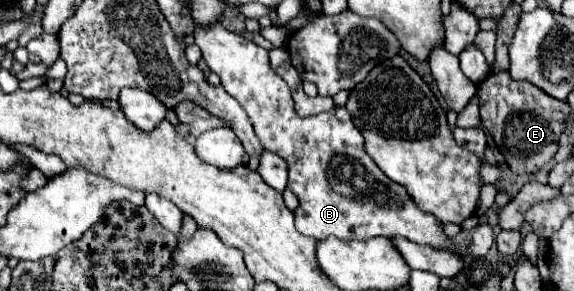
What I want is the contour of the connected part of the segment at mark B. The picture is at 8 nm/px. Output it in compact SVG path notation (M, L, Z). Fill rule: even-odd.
M220 22L212 26L194 26L194 44L200 46L202 58L208 64L208 68L220 76L220 82L224 90L240 102L244 112L250 116L256 136L264 142L264 148L268 152L274 152L282 158L286 158L290 166L290 178L288 188L298 196L300 206L294 210L296 216L296 230L304 236L326 240L328 236L336 236L340 240L366 240L374 236L402 236L422 246L432 246L434 250L452 250L462 256L470 256L472 260L482 260L490 246L494 244L494 234L488 224L476 226L472 240L466 248L454 248L452 240L444 234L442 222L418 208L418 204L410 198L410 194L404 190L402 184L396 184L390 180L376 162L364 152L364 142L360 130L352 124L352 118L346 108L332 108L330 112L322 112L318 116L300 118L294 112L294 102L288 84L272 70L268 60L268 50L244 40L242 36L228 32Z

